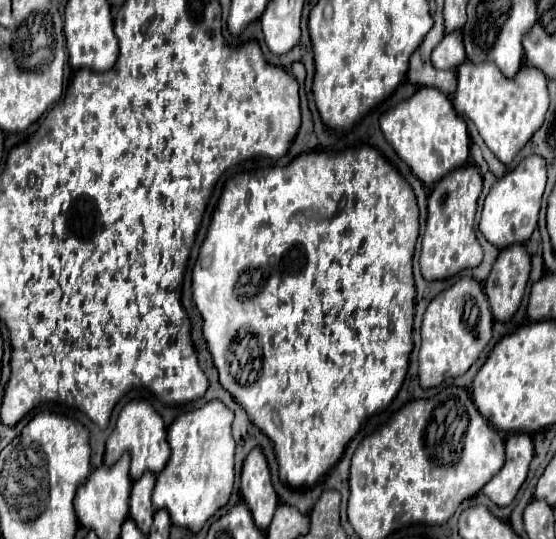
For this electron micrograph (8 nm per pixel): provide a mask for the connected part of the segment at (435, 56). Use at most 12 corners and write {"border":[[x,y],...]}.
{"border":[[461,32],[445,34],[431,60],[455,70],[467,58]]}

